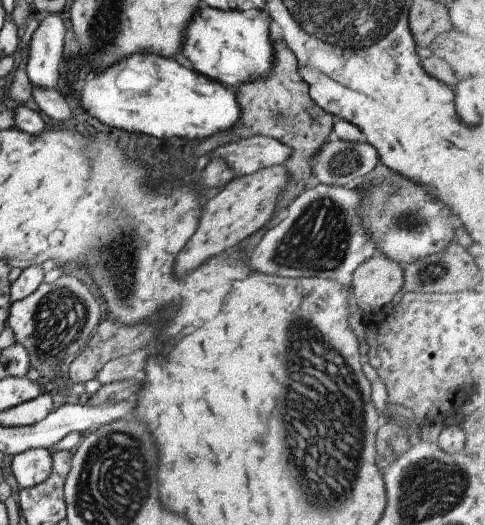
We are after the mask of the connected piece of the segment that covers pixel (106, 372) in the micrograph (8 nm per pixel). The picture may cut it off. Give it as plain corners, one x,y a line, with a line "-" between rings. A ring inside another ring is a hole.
139,349
129,356
113,359
104,365
95,379
100,381
102,386
112,382
123,382
132,379
144,367
146,357
148,357
148,351

